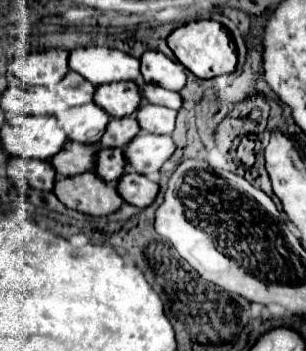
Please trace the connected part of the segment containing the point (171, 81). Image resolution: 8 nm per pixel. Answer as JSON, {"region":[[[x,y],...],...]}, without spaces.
{"region":[[[145,52],[141,56],[141,74],[145,82],[153,82],[161,88],[179,92],[185,86],[185,68],[179,62],[169,60],[161,52]]]}

